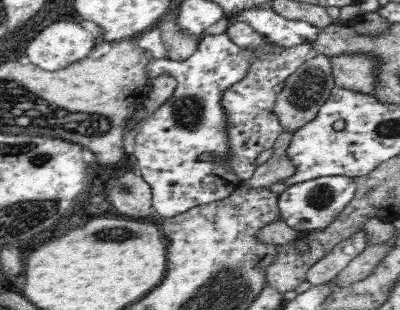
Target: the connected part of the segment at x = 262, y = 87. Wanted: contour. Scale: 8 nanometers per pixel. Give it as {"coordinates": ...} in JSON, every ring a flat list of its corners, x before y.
{"coordinates":[[234,22,230,26,226,27,226,33,229,34,229,38,236,44,244,49,250,49,252,51,252,62,250,62,250,68,248,68,248,74,246,78,242,78,240,82,232,84,224,94,222,94,222,107,226,111,226,117,228,117,228,137,230,137,230,169,234,169,234,173,238,174,240,182,242,180,248,180,252,178,256,170,256,158,260,152,268,150,274,146,276,138,283,132,282,125,274,112,274,105,277,99,276,85,280,82,284,82,285,78,288,78,294,70,301,68,304,62,314,58,318,52,310,43,298,44,298,46,292,46,292,48,284,48,282,50,279,46,272,47,268,43,268,39,264,39,262,34,255,32,249,24,245,22]]}

